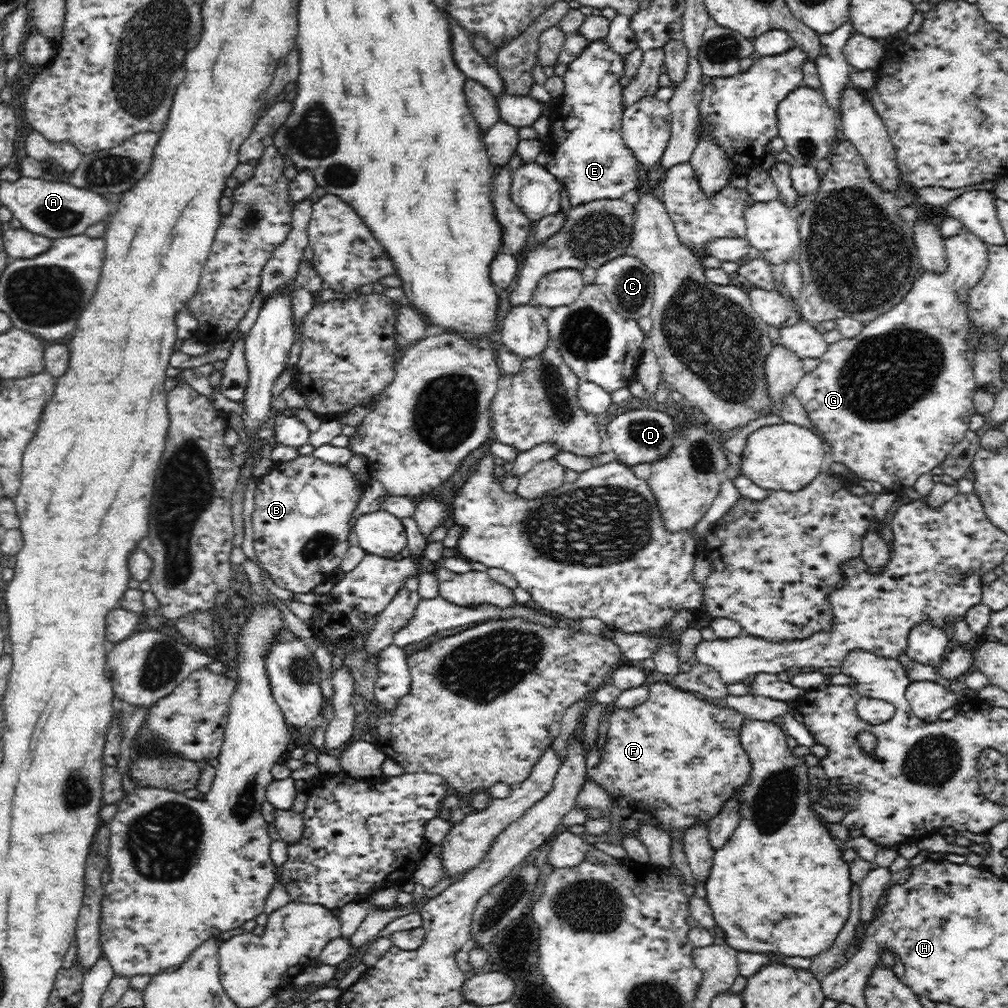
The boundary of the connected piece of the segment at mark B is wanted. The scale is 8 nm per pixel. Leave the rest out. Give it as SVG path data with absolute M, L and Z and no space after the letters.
M300 454L289 461L274 462L271 471L263 477L258 478L253 496L255 502L255 511L252 514L252 526L254 528L253 547L257 559L260 561L260 570L265 570L275 584L292 593L312 593L318 584L326 582L330 578L330 574L340 568L340 562L346 556L346 550L349 547L349 544L346 544L346 540L349 539L350 518L352 518L352 512L356 510L360 498L362 498L362 492L364 490L362 490L362 484L358 482L358 478L346 466L342 466L342 464L328 464L328 462L320 460L320 458L314 458L313 455L302 456Z

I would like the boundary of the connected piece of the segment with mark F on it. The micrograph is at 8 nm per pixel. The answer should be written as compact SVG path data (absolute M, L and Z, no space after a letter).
M655 682L649 686L649 696L634 708L614 710L608 717L607 740L599 764L587 769L587 776L602 785L612 797L609 843L621 845L624 833L638 835L642 823L652 825L671 835L671 829L683 831L702 821L710 822L723 809L725 800L734 797L742 787L752 763L740 741L745 722L744 713L730 707L720 707L695 693L678 689L670 682Z

